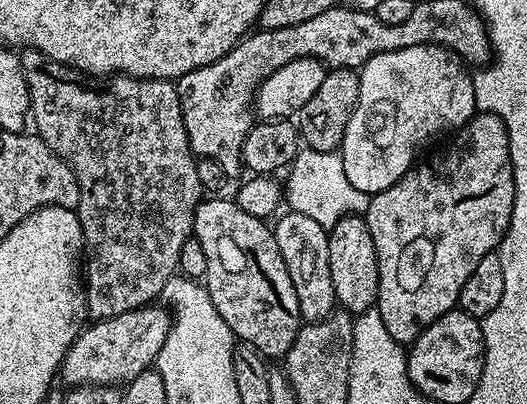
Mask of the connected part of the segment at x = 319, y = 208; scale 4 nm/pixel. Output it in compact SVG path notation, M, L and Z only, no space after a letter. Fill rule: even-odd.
M309 147L300 149L291 162L283 194L288 209L306 214L323 228L331 229L343 217L366 213L370 196L357 187L345 175L342 153L313 151Z

